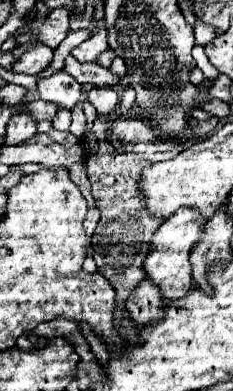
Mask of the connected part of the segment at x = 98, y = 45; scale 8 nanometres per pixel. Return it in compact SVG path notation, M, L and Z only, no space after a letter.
M101 22L101 24L97 26L97 32L95 32L91 38L87 38L83 44L79 44L77 48L73 48L71 54L73 54L79 62L95 62L95 58L97 58L103 50L107 50L107 28L105 28L105 24Z

